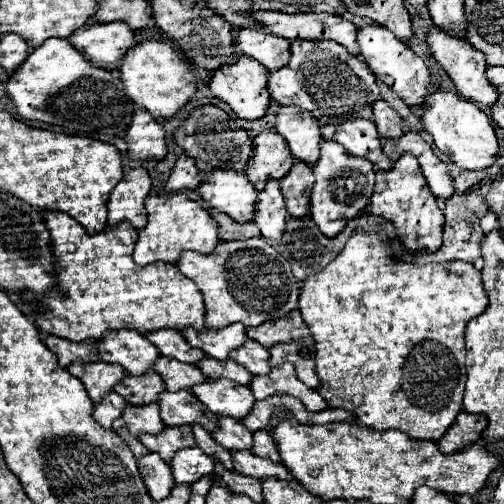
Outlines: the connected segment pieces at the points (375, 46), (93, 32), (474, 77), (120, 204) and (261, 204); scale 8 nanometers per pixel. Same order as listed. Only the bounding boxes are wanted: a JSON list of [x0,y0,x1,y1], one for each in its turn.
[[358,24,432,106],[68,22,136,70],[428,26,498,106],[108,168,152,230],[254,180,288,240]]

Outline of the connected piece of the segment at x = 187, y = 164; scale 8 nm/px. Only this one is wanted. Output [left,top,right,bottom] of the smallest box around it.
[166,154,202,192]

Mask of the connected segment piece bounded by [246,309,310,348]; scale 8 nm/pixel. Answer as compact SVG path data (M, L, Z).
M298 309L292 310L292 314L278 320L268 320L258 328L246 328L246 332L250 338L254 338L256 342L260 342L266 348L272 348L274 344L302 340L302 336L304 338L310 336L310 330L302 322L302 316Z

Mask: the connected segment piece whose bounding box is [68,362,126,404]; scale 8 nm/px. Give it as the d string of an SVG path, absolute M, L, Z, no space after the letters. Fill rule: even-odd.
M96 362L96 364L72 364L68 368L70 374L74 374L88 390L88 396L98 404L108 392L114 390L114 386L126 376L124 368L118 364L108 362Z

